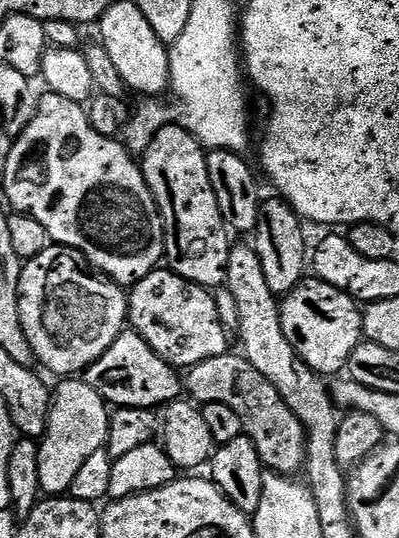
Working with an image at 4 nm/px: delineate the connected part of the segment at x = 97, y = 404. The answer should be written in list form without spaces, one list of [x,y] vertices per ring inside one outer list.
[[[67,377],[54,384],[47,428],[39,444],[39,468],[41,492],[47,497],[63,497],[73,485],[73,477],[81,465],[93,457],[93,453],[107,446],[107,434],[111,428],[111,411],[106,399],[81,377]]]

